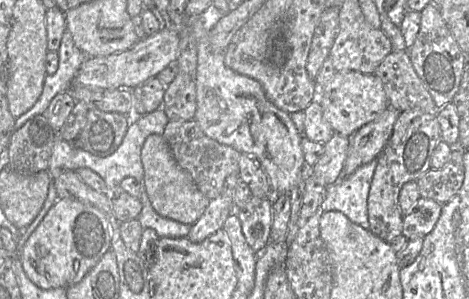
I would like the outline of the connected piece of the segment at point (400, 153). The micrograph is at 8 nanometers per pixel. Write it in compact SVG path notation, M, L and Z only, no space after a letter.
M416 110L400 112L392 135L377 158L377 166L368 194L369 230L374 235L389 242L402 234L403 215L398 201L400 189L406 182L418 180L431 169L433 151L441 140L437 114Z

